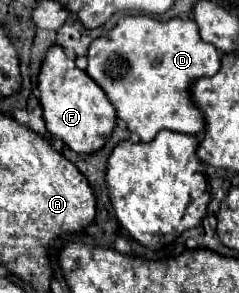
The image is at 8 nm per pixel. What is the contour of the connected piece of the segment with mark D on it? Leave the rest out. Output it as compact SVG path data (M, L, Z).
M123 16L107 36L91 42L87 58L87 74L101 86L101 90L105 90L105 96L117 110L117 118L125 120L129 132L135 132L143 142L153 140L159 130L181 134L199 134L205 130L203 112L191 100L191 84L197 78L217 74L221 54L213 48L213 44L205 44L201 40L199 28L193 20L173 18L169 22L159 22L149 16Z

